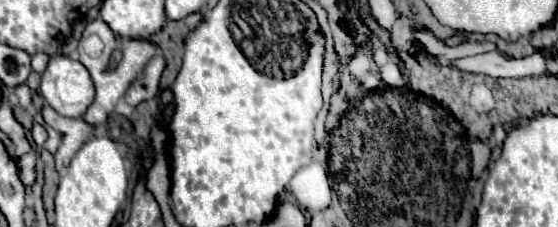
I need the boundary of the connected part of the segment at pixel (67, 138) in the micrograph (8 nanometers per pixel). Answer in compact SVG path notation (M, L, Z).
M44 105L44 109L42 109L42 117L50 127L54 127L56 131L62 133L62 143L54 155L56 167L68 165L72 155L82 147L82 143L88 141L96 133L96 129L92 125L88 125L84 119L62 117L54 109L50 109L48 105Z

